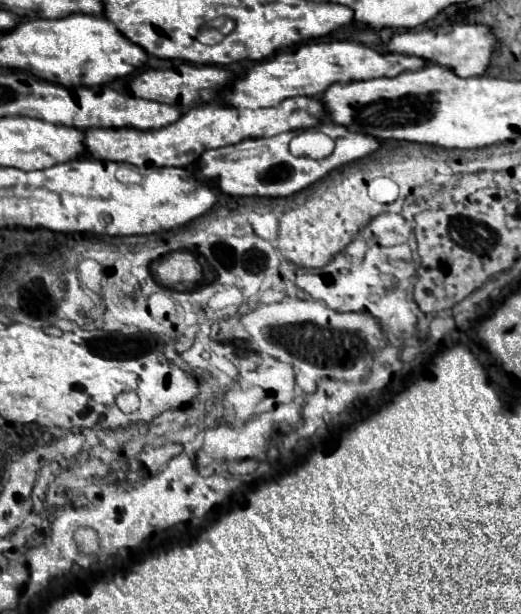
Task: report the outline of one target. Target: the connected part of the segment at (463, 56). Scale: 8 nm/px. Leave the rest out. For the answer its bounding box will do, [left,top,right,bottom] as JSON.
[379,23,495,77]

